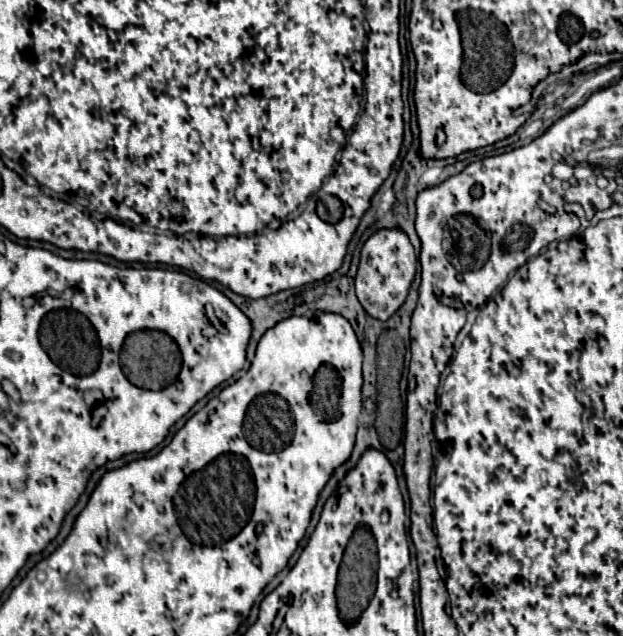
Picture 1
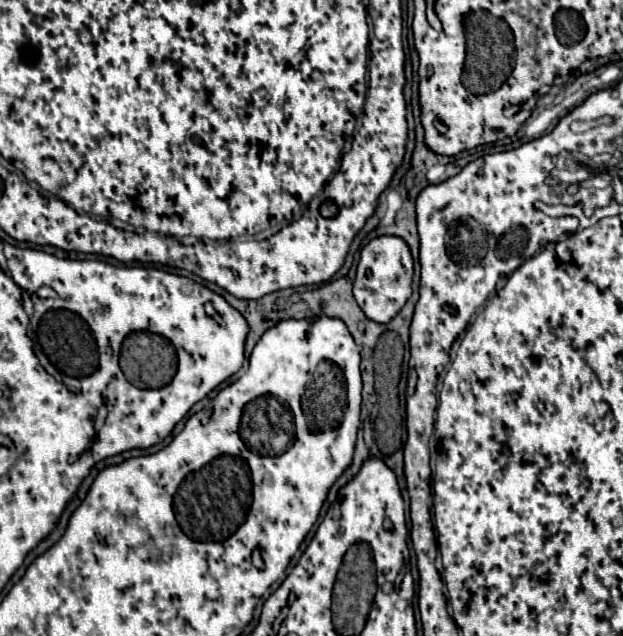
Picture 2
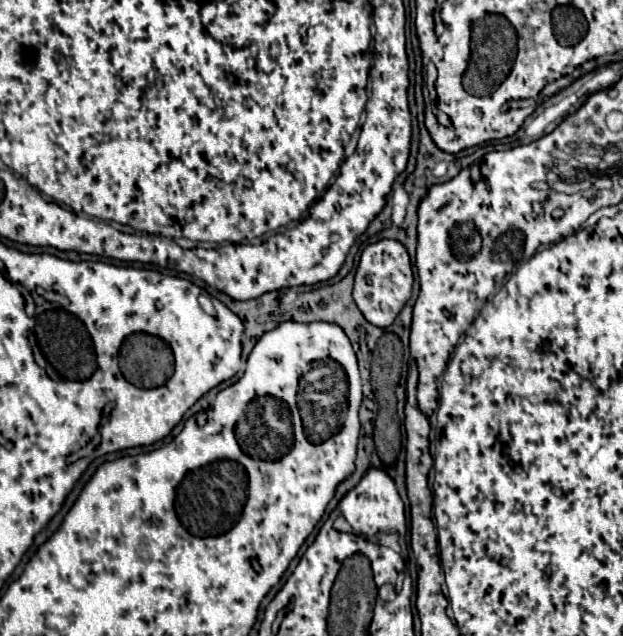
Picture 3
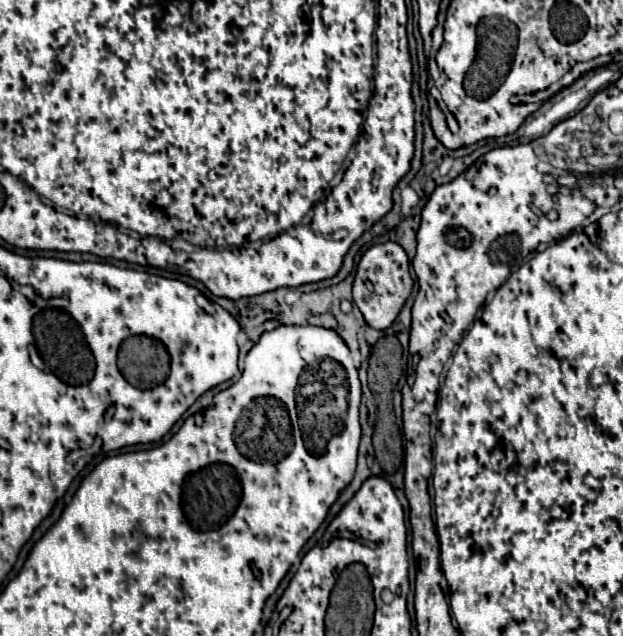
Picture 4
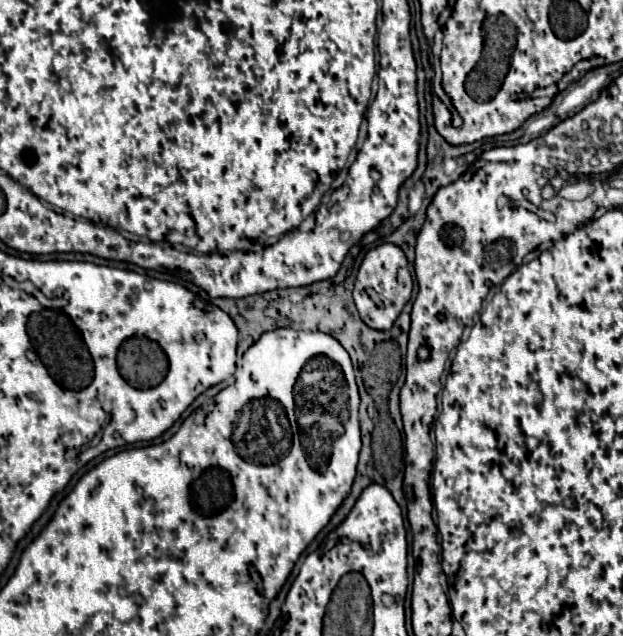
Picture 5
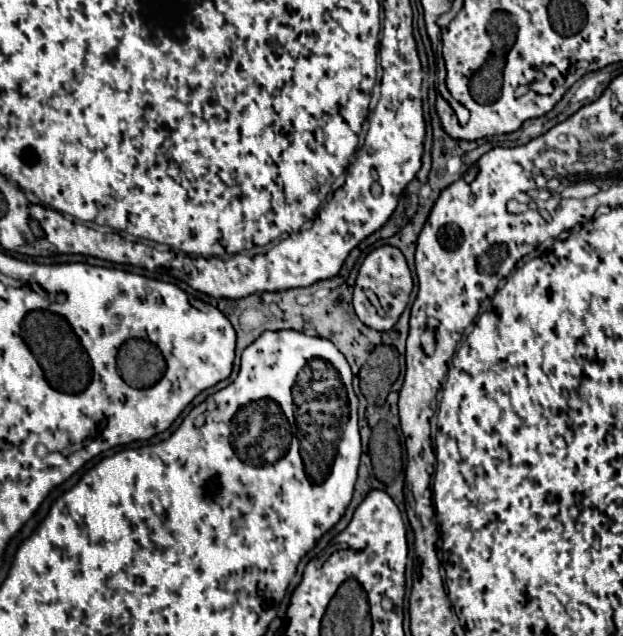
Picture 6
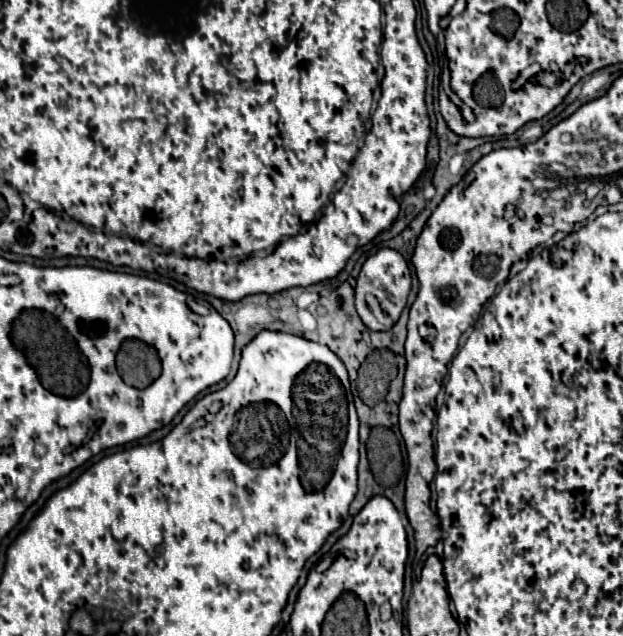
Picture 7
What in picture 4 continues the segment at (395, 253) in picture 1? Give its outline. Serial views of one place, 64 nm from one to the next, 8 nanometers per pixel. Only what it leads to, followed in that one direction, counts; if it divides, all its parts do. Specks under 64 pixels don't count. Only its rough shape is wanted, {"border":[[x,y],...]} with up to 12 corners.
{"border":[[400,244],[364,252],[354,302],[368,326],[386,330],[412,292]]}

